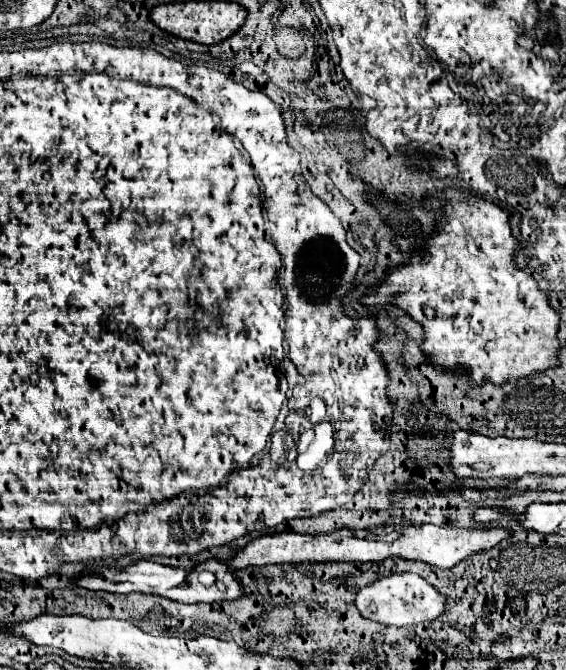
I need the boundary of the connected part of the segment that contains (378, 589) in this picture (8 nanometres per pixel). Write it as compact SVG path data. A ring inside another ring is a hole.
M401 573L401 575L387 575L371 585L363 587L357 591L355 597L355 607L359 613L371 621L383 623L383 625L395 625L395 627L405 627L405 625L417 625L421 621L431 621L437 619L443 613L445 607L445 597L429 585L423 577L415 573Z

